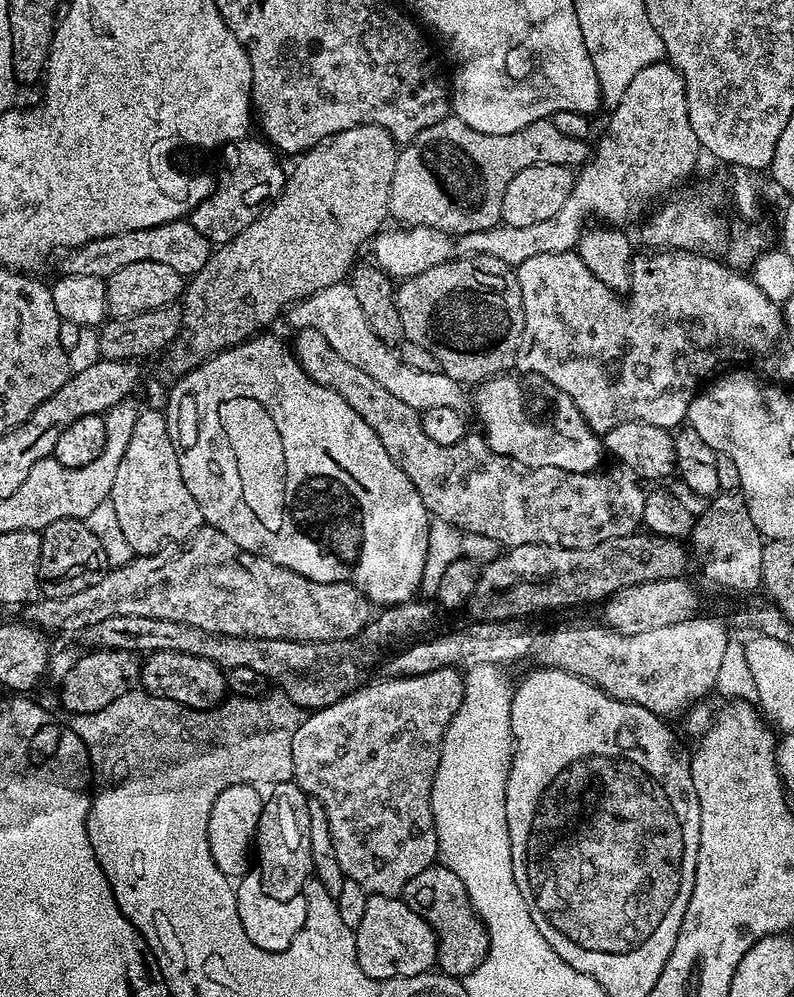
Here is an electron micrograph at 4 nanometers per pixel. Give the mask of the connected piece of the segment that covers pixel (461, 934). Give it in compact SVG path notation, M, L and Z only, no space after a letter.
M437 862L422 874L414 874L410 882L406 882L402 899L414 914L418 914L434 930L436 935L435 967L445 976L463 978L475 970L488 956L488 931L480 920L480 915L472 909L470 898L466 894L466 886L462 886L462 878L454 874L454 870Z

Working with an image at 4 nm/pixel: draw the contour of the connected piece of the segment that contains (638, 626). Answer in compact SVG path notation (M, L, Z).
M683 577L648 580L646 583L635 584L615 592L603 605L603 623L623 636L648 636L662 626L676 625L678 622L692 619L699 613L700 600L697 592L686 581Z

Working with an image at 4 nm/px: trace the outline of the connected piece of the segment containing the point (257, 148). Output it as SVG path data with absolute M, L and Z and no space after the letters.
M245 138L227 145L228 169L221 180L215 181L211 194L190 213L190 228L193 233L213 240L219 246L230 242L250 222L257 220L272 201L280 196L286 179L286 168L280 165L281 157L275 148L263 139Z

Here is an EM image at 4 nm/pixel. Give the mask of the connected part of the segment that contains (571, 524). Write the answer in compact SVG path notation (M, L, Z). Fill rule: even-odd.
M316 328L295 333L294 355L300 369L316 384L334 390L378 434L386 454L410 478L426 510L463 533L497 539L508 548L523 544L549 544L563 548L589 548L610 538L631 536L643 521L645 489L630 481L615 480L604 470L567 472L557 468L531 468L506 454L498 454L480 434L469 434L454 446L430 442L422 430L420 412L396 398L353 363L346 362Z

